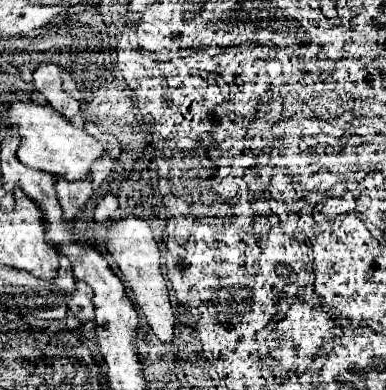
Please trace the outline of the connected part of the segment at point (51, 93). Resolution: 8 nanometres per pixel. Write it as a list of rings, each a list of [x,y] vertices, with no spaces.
[[[45,63],[39,65],[33,73],[33,85],[39,93],[45,95],[45,99],[53,105],[55,111],[59,111],[63,117],[71,119],[79,113],[81,103],[73,99],[65,89],[63,89],[63,69],[55,63]]]

